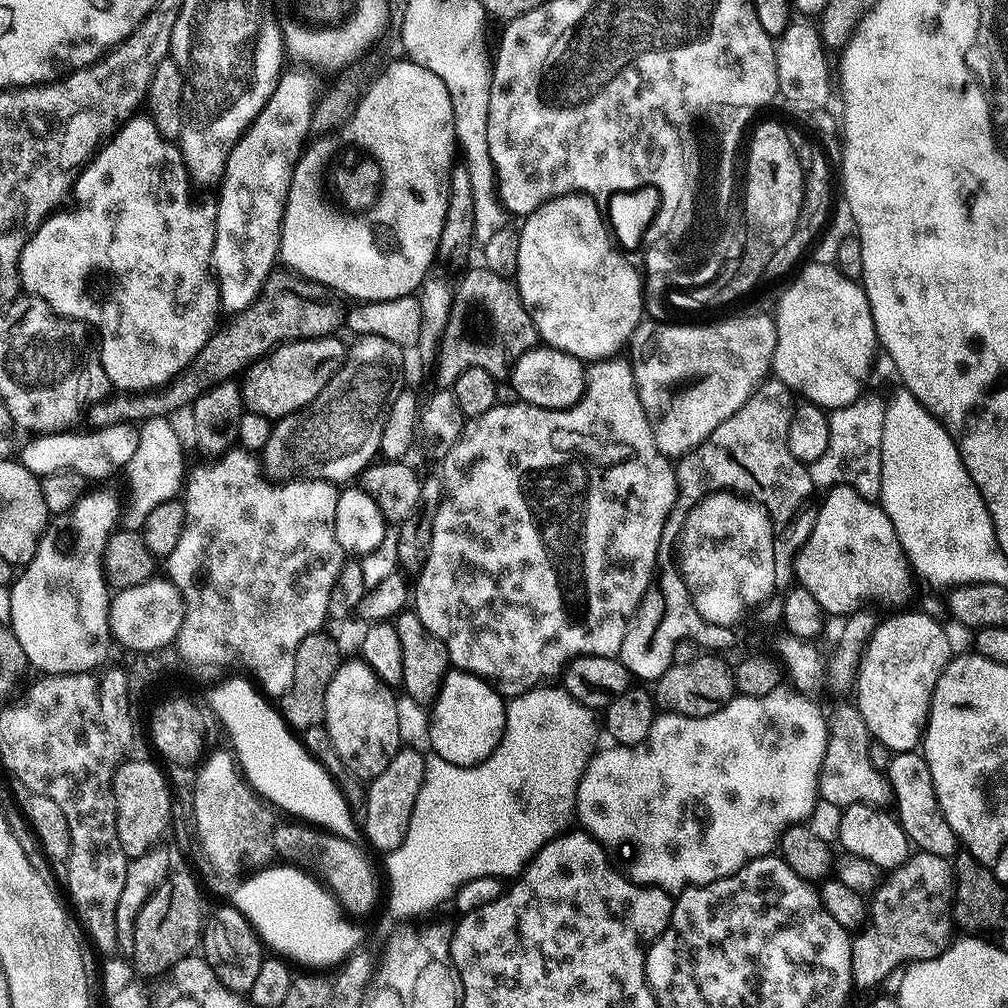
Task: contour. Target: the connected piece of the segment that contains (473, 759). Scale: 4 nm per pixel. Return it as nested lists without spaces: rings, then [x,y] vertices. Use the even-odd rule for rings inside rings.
[[[450,670],[444,675],[436,703],[430,708],[432,721],[428,724],[428,740],[432,743],[431,751],[446,758],[446,762],[454,766],[468,768],[472,764],[481,764],[487,756],[492,755],[504,736],[505,707],[505,697],[501,696],[489,681],[482,679],[481,676],[472,676],[468,672]]]

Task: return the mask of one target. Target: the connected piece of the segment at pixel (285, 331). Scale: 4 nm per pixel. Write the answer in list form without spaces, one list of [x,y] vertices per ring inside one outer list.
[[[273,270],[268,276],[268,281],[262,286],[262,290],[258,294],[258,298],[249,308],[235,313],[231,317],[229,324],[221,323],[216,331],[212,333],[211,338],[206,342],[206,346],[202,346],[202,350],[187,364],[184,371],[167,385],[163,391],[156,390],[150,392],[138,392],[135,394],[114,394],[110,400],[103,399],[91,405],[87,411],[86,418],[91,421],[92,428],[105,428],[106,426],[114,426],[115,424],[136,424],[141,420],[149,420],[155,416],[171,417],[172,412],[176,412],[179,408],[187,409],[191,406],[200,395],[206,390],[210,390],[216,384],[220,384],[223,380],[231,380],[239,377],[241,373],[248,368],[249,365],[255,363],[256,360],[262,359],[277,345],[286,344],[294,340],[314,340],[319,336],[330,336],[337,331],[336,327],[342,324],[342,310],[332,300],[319,300],[318,297],[312,296],[313,289],[310,287],[309,281],[303,276],[297,275],[291,270]]]

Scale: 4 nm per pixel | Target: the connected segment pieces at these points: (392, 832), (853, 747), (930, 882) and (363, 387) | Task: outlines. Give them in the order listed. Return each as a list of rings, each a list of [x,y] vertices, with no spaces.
[[[408,746],[401,747],[394,758],[390,758],[390,766],[386,766],[386,770],[382,770],[382,774],[378,774],[367,785],[362,831],[369,849],[377,848],[381,854],[387,854],[402,846],[406,830],[410,830],[410,814],[414,814],[414,802],[418,802],[418,790],[422,790],[425,759],[425,753],[415,752]]]
[[[851,703],[844,704],[836,713],[831,713],[828,721],[828,745],[826,758],[820,771],[820,799],[834,802],[839,808],[849,808],[852,804],[869,804],[875,808],[887,809],[893,803],[892,787],[888,785],[887,775],[874,766],[868,757],[870,737],[866,722],[862,722],[862,714]]]
[[[913,851],[902,866],[891,869],[880,887],[870,896],[870,921],[852,941],[852,978],[857,985],[872,988],[896,967],[943,954],[954,939],[954,868],[949,857]]]
[[[361,335],[356,342],[353,348],[351,345],[347,349],[346,359],[340,366],[341,370],[348,370],[346,376],[336,380],[332,386],[324,386],[314,402],[310,402],[305,408],[273,423],[272,437],[262,456],[274,467],[284,468],[285,477],[352,482],[377,459],[382,442],[382,426],[386,426],[386,414],[390,414],[390,406],[402,390],[403,384],[400,383],[404,380],[405,353],[399,345],[384,337]]]

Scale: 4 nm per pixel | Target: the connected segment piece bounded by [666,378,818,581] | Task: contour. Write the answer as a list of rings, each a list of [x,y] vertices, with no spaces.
[[[775,378],[765,379],[752,391],[750,398],[714,434],[710,434],[692,452],[679,457],[676,469],[676,491],[678,493],[670,518],[666,518],[666,529],[669,533],[679,533],[684,520],[696,503],[710,492],[733,490],[738,494],[747,494],[757,504],[763,504],[764,509],[772,518],[772,530],[776,533],[776,566],[781,581],[792,580],[796,553],[806,542],[810,530],[816,521],[818,507],[818,490],[808,473],[809,465],[798,462],[794,454],[790,454],[790,446],[786,442],[786,430],[790,430],[790,418],[794,407],[794,393],[782,381]]]

